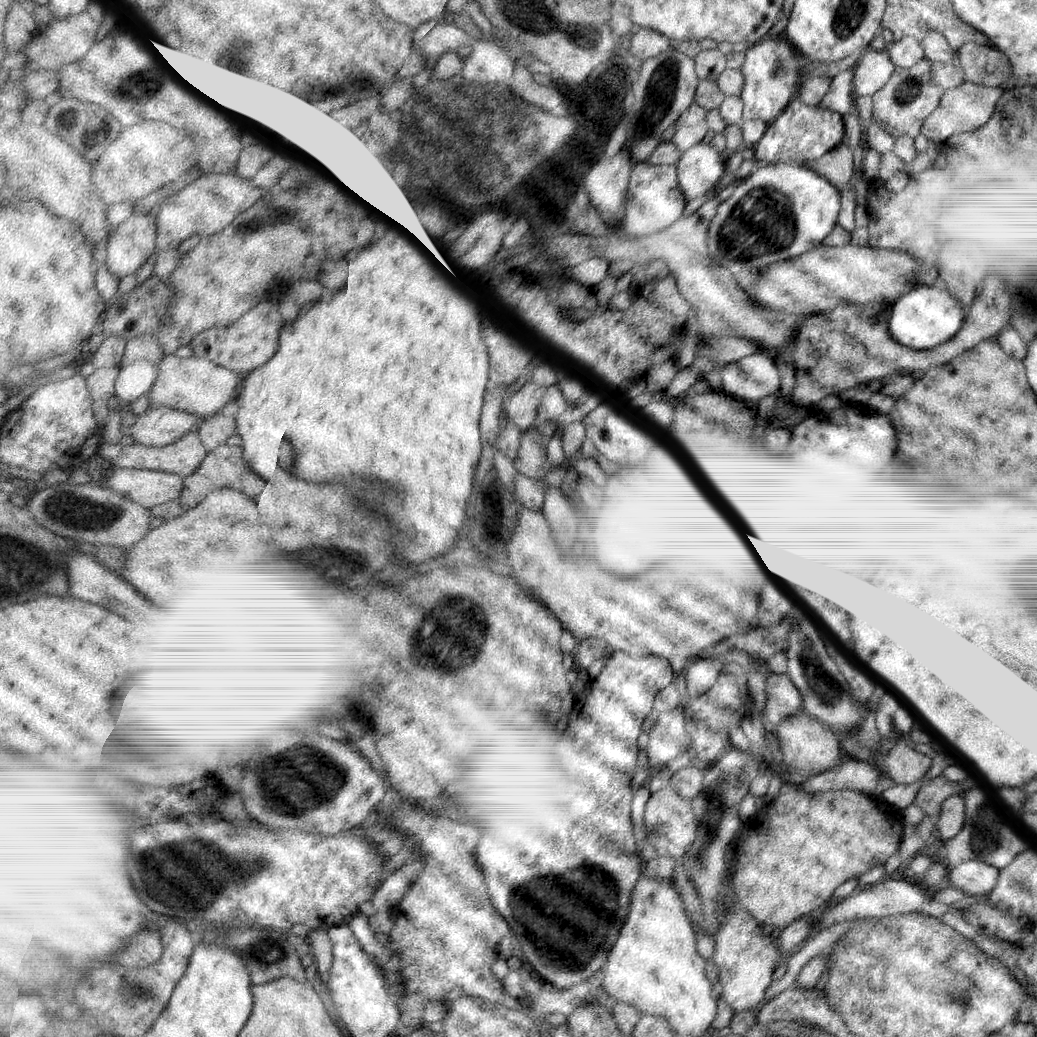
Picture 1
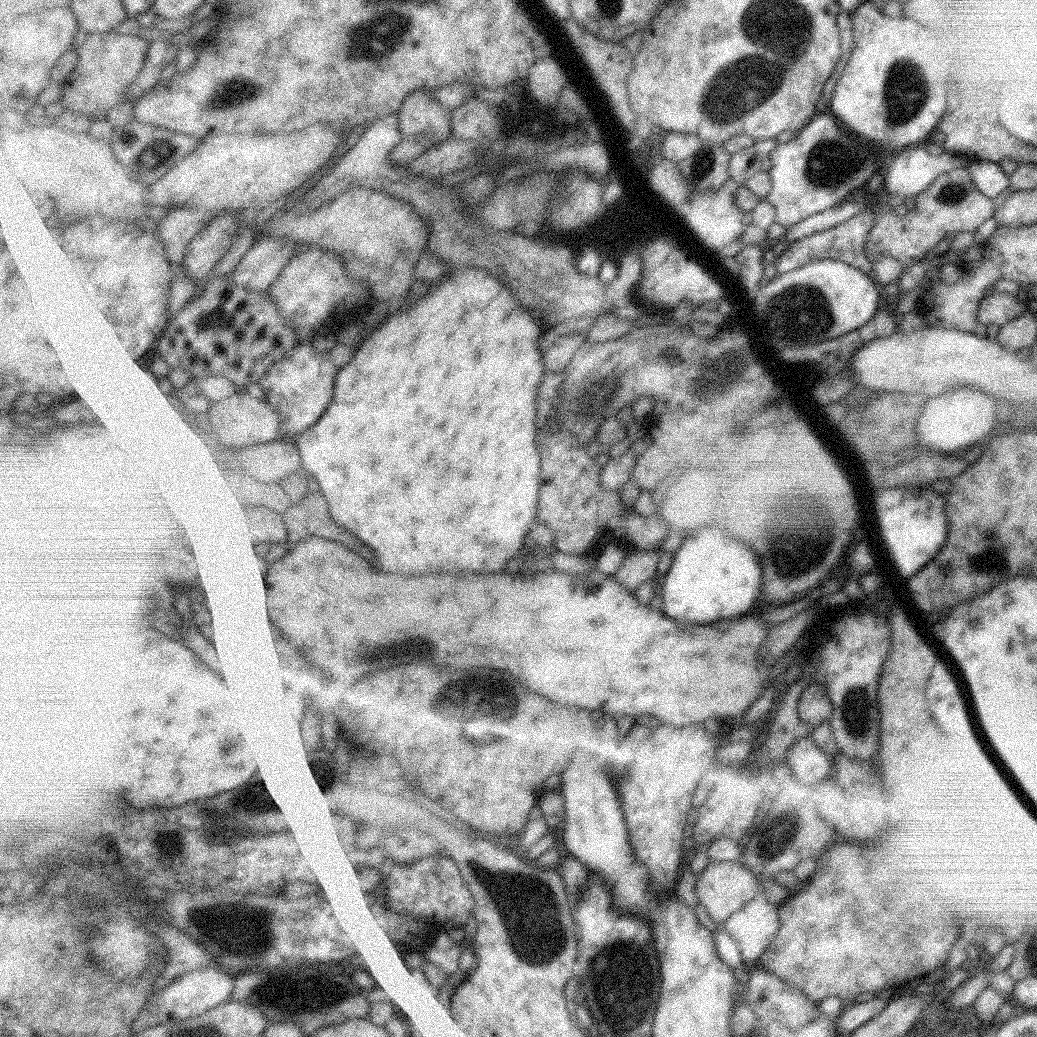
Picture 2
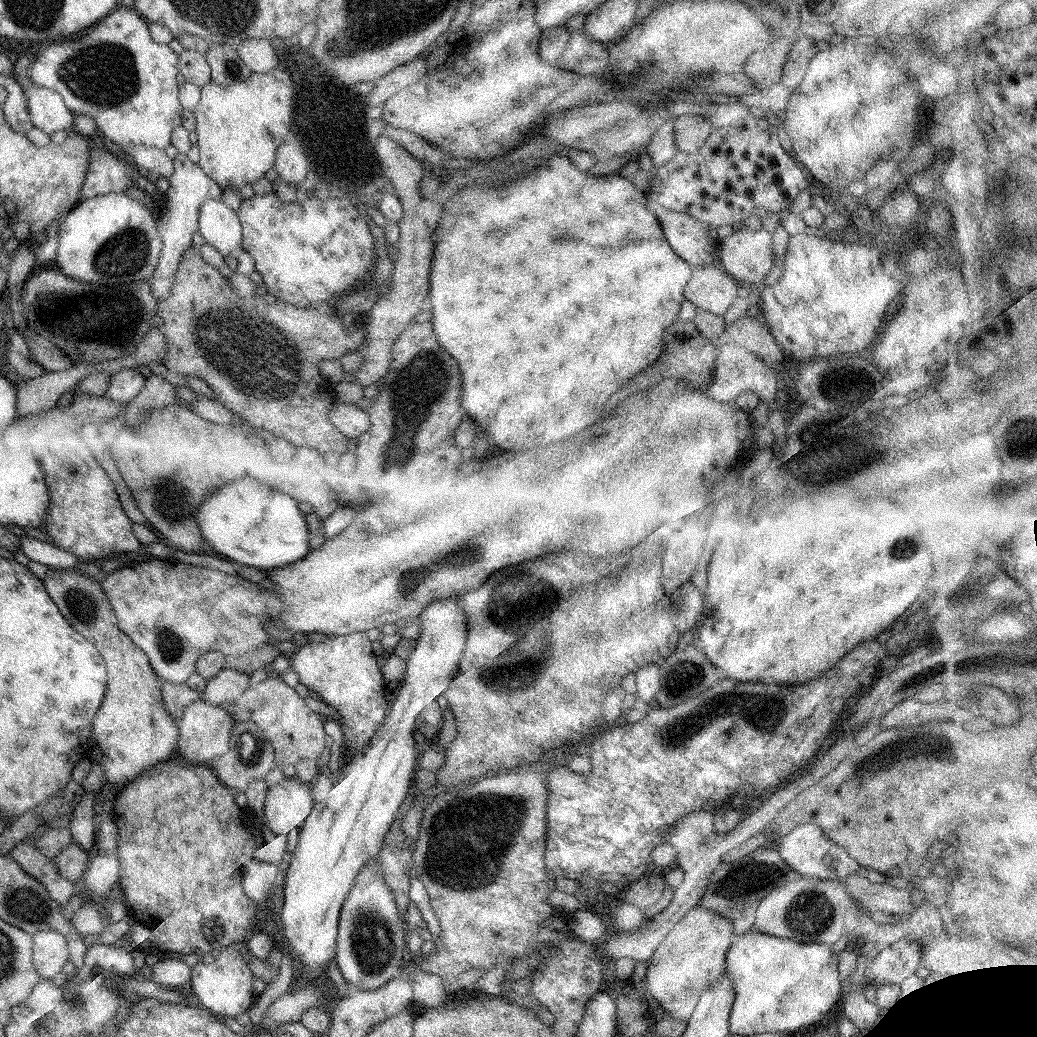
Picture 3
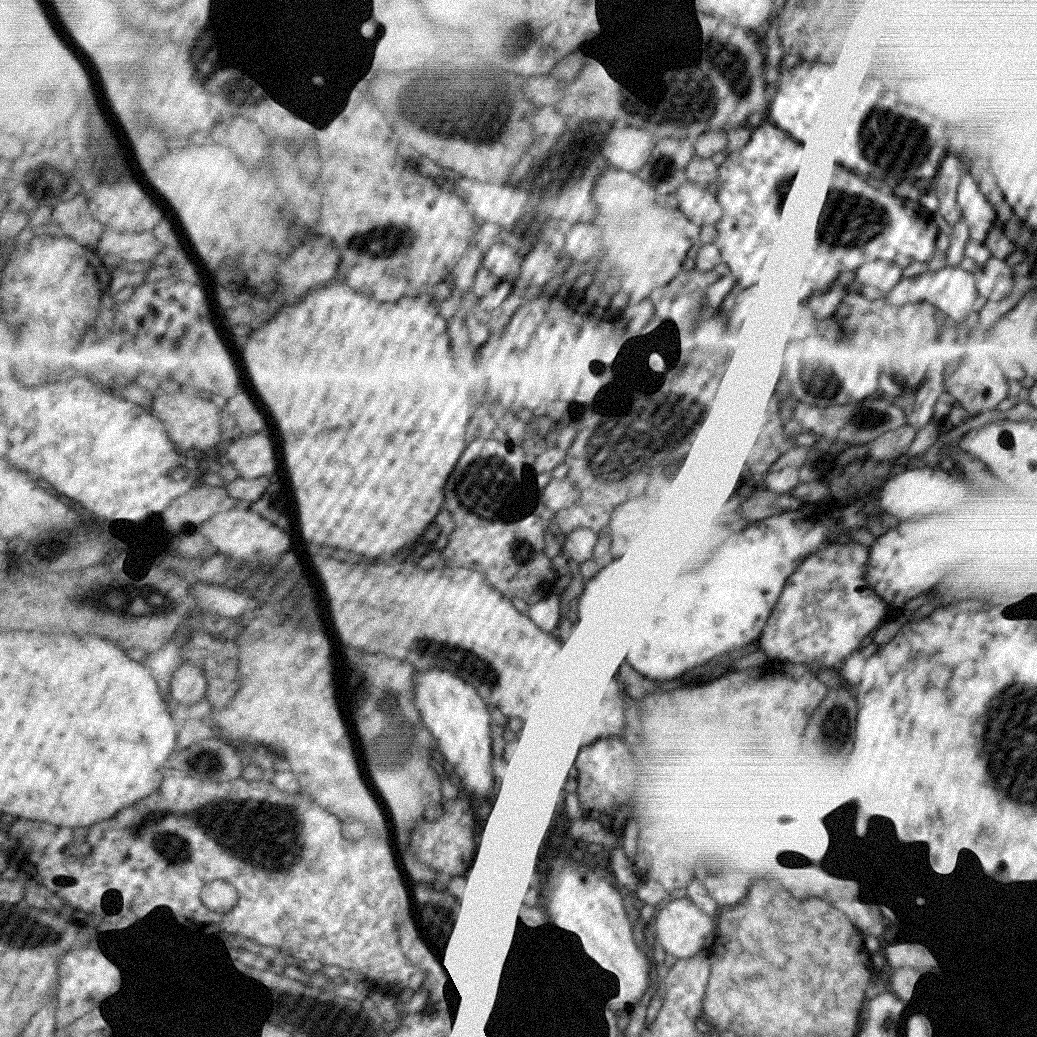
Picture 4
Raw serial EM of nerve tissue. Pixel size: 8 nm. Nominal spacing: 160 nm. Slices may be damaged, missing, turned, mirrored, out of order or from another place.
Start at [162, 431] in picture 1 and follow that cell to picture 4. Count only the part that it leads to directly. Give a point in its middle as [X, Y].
[258, 455]

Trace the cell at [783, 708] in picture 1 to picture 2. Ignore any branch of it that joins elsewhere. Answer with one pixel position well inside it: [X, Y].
[811, 765]

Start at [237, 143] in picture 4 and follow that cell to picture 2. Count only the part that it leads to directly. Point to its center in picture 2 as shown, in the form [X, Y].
[422, 115]

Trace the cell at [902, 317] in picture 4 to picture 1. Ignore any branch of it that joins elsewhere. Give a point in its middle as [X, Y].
[902, 105]

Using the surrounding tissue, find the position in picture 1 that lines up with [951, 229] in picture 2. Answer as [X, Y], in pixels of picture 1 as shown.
[906, 132]

